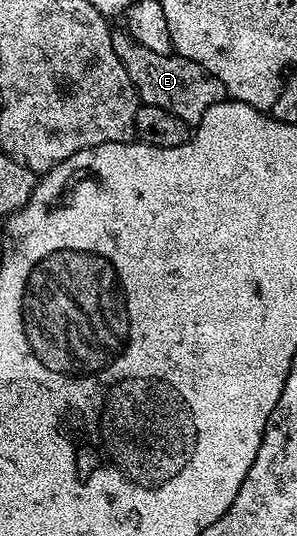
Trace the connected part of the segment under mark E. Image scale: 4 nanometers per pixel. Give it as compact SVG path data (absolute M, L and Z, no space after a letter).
M118 27L112 29L112 46L114 55L122 59L122 67L126 67L126 75L130 75L136 96L143 104L166 107L166 111L178 115L178 119L199 123L210 107L225 100L223 83L211 71L197 69L193 61L179 55L163 57L154 51L146 51L146 47L142 47L127 31Z

